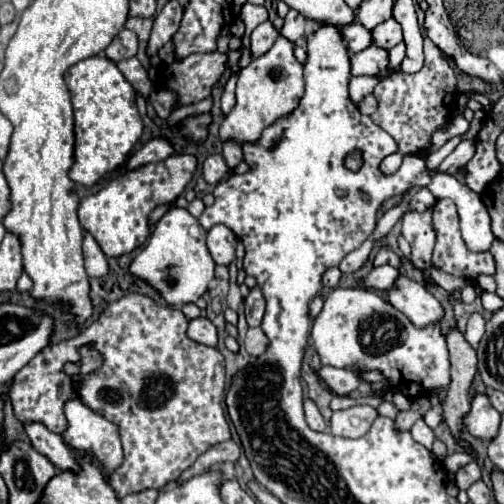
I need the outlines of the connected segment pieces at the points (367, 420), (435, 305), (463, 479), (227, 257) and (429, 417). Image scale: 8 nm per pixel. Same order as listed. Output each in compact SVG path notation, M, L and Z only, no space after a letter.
M353 406L343 412L333 412L331 424L329 424L331 434L345 436L345 438L359 438L371 428L375 418L377 418L377 412L371 406Z
M399 274L393 288L389 290L389 302L401 310L409 320L423 328L429 322L439 322L443 318L443 308L437 298L419 282Z
M469 462L467 466L463 466L457 474L455 474L455 484L459 486L459 490L467 490L473 482L477 482L481 478L481 468L477 466L477 462Z
M215 224L207 234L207 248L215 260L215 264L229 266L235 260L237 236L223 224Z
M431 396L431 406L433 406L433 410L429 410L425 416L423 416L423 420L425 420L425 424L429 426L429 428L437 428L439 424L441 424L441 406L439 406L439 400L435 398L435 396Z

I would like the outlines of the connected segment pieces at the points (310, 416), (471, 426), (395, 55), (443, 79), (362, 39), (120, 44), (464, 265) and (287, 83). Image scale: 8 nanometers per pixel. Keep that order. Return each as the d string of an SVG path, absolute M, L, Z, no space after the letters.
M305 400L305 416L307 416L307 424L311 430L317 430L317 432L327 430L327 424L325 424L321 412L317 410L317 406L311 400Z
M485 394L475 396L471 402L471 412L465 418L467 432L477 438L491 440L497 436L499 422L501 422L501 414L491 406L489 398Z
M401 42L389 50L389 68L399 68L403 58L405 58L405 42Z
M425 38L425 66L421 68L421 72L404 76L404 72L396 70L375 86L373 96L377 98L379 108L371 116L371 120L387 134L391 134L399 146L397 154L383 160L381 170L385 174L393 174L405 154L417 154L425 146L429 146L431 134L439 126L443 126L445 118L449 116L449 108L455 100L456 84L457 78L453 68L449 66L447 56L443 56L443 52L429 38Z
M359 22L347 24L347 28L343 26L341 34L343 34L343 38L347 42L347 48L351 52L361 52L361 50L371 46L371 32L367 28L363 28L363 24L359 24Z
M123 28L123 30L115 36L115 40L105 48L105 54L107 54L107 58L113 60L113 62L131 58L131 56L137 54L137 42L139 42L139 40L137 40L135 32Z
M437 200L433 206L433 230L437 234L435 250L433 250L433 266L441 268L447 274L453 276L463 276L463 278L475 278L477 274L493 274L495 272L495 262L489 252L471 252L459 232L459 216L455 212L455 202L453 200Z
M279 36L267 54L255 58L241 70L237 82L237 104L225 116L219 128L221 142L233 140L235 144L243 146L243 140L259 140L263 128L271 126L275 120L279 120L279 116L291 114L299 106L303 88L303 64L299 64L293 56L293 42Z

